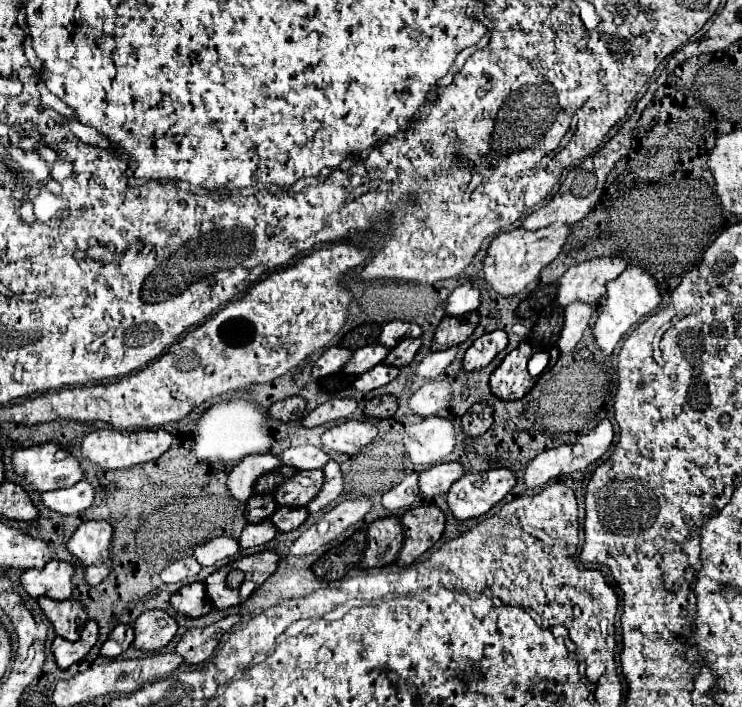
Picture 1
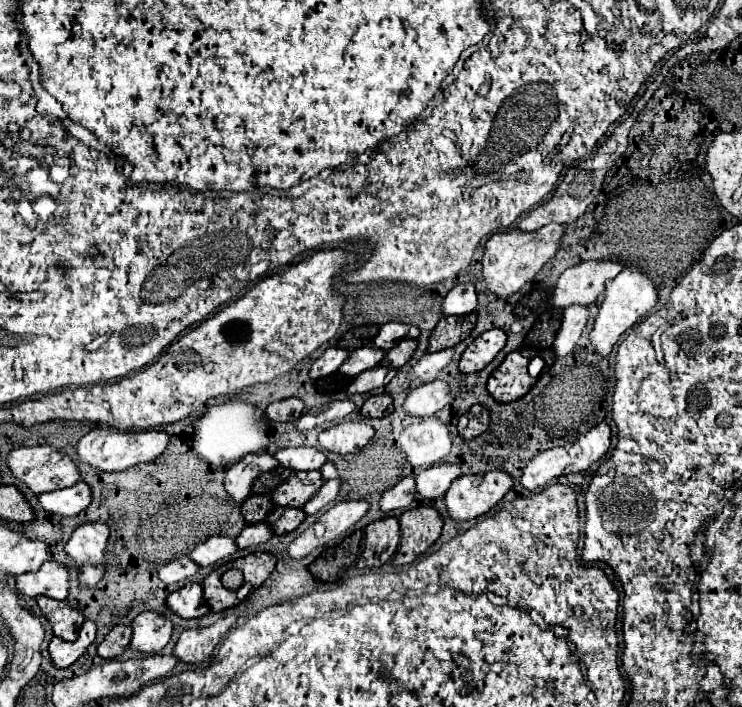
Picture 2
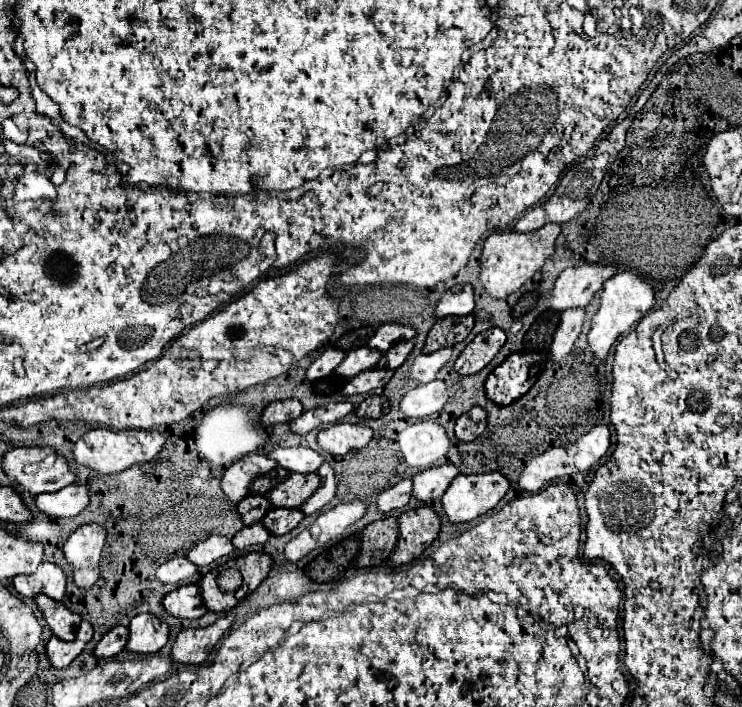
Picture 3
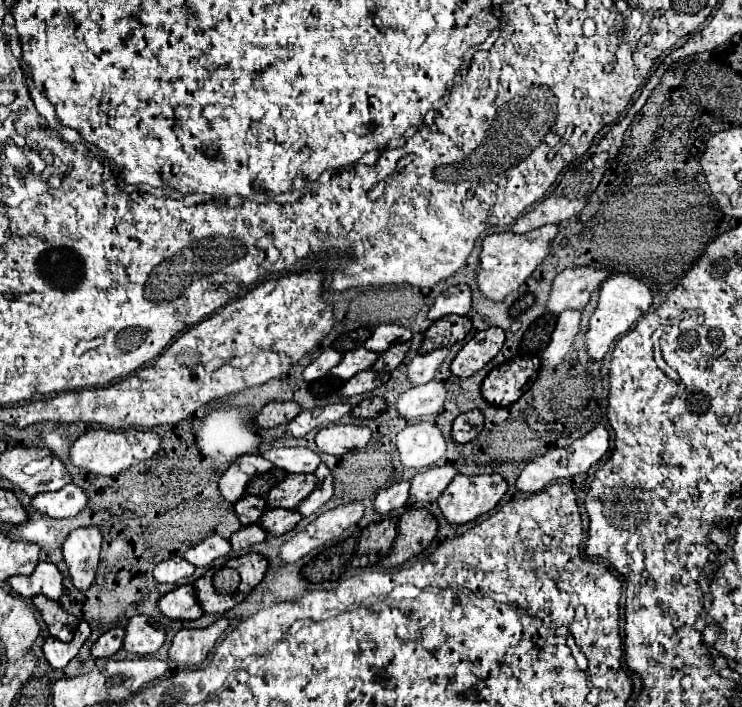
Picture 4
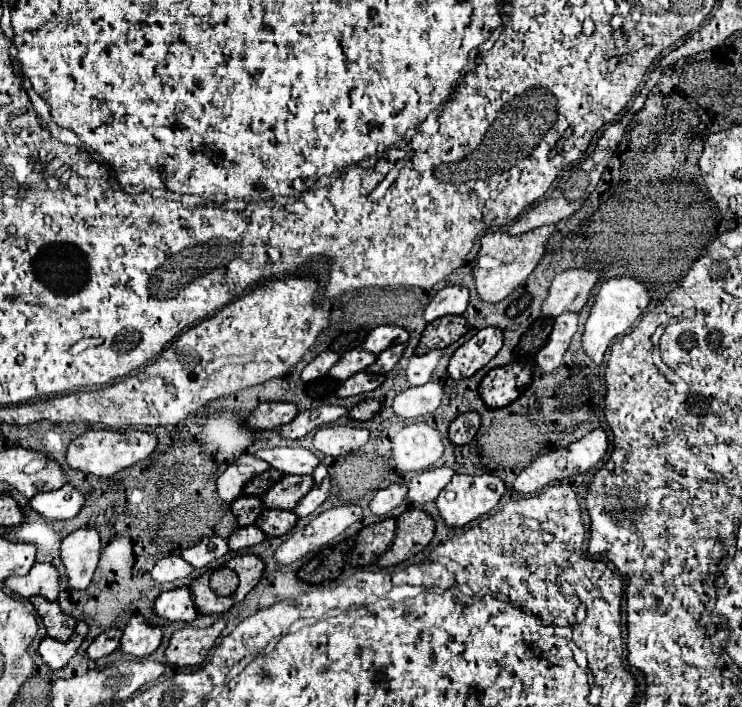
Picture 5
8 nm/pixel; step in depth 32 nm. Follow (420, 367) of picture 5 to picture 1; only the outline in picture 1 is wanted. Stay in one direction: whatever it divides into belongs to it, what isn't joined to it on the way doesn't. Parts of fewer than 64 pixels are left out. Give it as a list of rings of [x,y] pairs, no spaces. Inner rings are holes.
[[[456,346],[454,348],[448,348],[448,350],[442,350],[442,352],[430,352],[428,356],[424,356],[424,360],[416,366],[416,374],[420,378],[426,378],[426,380],[434,380],[440,372],[446,370],[446,366],[454,360],[456,356]]]

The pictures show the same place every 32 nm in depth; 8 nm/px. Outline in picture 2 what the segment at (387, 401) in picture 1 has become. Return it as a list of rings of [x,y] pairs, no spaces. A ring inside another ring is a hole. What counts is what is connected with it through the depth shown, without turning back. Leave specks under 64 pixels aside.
[[[386,394],[370,396],[360,408],[360,414],[364,418],[382,418],[382,416],[386,416],[390,412],[392,412],[392,398],[386,396]]]

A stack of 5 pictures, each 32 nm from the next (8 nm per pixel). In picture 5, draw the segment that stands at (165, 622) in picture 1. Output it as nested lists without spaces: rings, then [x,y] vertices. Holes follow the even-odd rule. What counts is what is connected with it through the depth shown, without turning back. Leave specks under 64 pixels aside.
[[[136,616],[130,618],[130,622],[124,628],[120,650],[132,656],[148,656],[160,646],[160,642],[162,642],[160,626],[152,626],[142,616]]]

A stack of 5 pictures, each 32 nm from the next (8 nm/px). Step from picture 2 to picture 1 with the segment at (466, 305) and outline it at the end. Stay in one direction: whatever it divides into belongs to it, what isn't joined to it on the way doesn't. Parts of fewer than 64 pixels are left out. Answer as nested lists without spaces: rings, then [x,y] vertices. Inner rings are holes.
[[[472,282],[460,284],[458,288],[454,288],[446,300],[446,314],[452,316],[462,316],[468,314],[472,310],[476,310],[480,304],[480,292],[478,286]]]

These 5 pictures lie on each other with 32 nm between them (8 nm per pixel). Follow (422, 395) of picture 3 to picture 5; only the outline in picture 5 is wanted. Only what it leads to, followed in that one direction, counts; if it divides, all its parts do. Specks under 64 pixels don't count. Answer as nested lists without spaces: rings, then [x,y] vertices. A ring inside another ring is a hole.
[[[426,382],[424,386],[416,386],[400,392],[392,400],[392,410],[396,416],[402,418],[420,418],[432,414],[440,406],[442,396],[444,396],[442,384]]]

